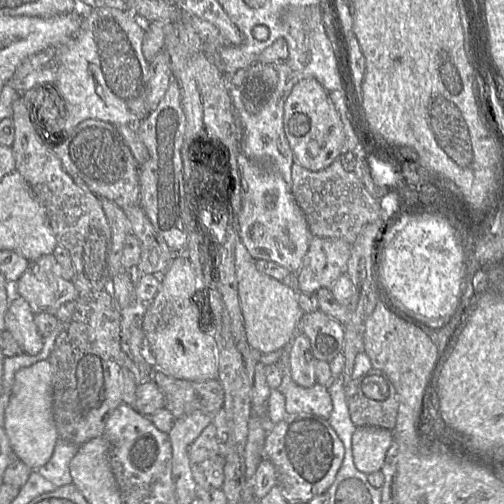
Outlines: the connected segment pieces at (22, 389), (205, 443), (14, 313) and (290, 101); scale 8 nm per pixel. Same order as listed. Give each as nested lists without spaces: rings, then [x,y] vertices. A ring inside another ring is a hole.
[[[48,360],[22,368],[15,374],[9,403],[5,409],[4,430],[10,445],[22,462],[36,470],[50,460],[59,435],[52,411],[52,366]]]
[[[209,424],[188,449],[193,479],[198,487],[220,489],[224,482],[223,458],[216,426]]]
[[[14,295],[4,318],[5,331],[10,332],[22,351],[28,355],[37,355],[44,344],[44,337],[34,323],[34,315],[29,303]]]
[[[302,79],[294,85],[284,104],[283,126],[294,163],[317,172],[339,157],[344,142],[343,123],[328,92],[316,79]]]

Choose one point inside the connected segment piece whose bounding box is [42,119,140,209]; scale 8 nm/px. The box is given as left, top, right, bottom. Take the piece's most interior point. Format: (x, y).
(95, 155)

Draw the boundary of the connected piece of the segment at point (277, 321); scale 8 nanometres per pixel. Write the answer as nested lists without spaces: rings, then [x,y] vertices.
[[[238,241],[235,247],[235,270],[243,325],[248,344],[261,354],[282,349],[299,332],[299,321],[304,313],[298,305],[298,294],[281,281],[261,273],[256,268],[256,260],[250,255],[241,241]]]

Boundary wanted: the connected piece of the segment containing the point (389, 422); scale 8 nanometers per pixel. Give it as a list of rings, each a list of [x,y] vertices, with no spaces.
[[[371,368],[357,379],[344,384],[350,419],[356,427],[375,426],[393,430],[398,401],[389,377]]]

